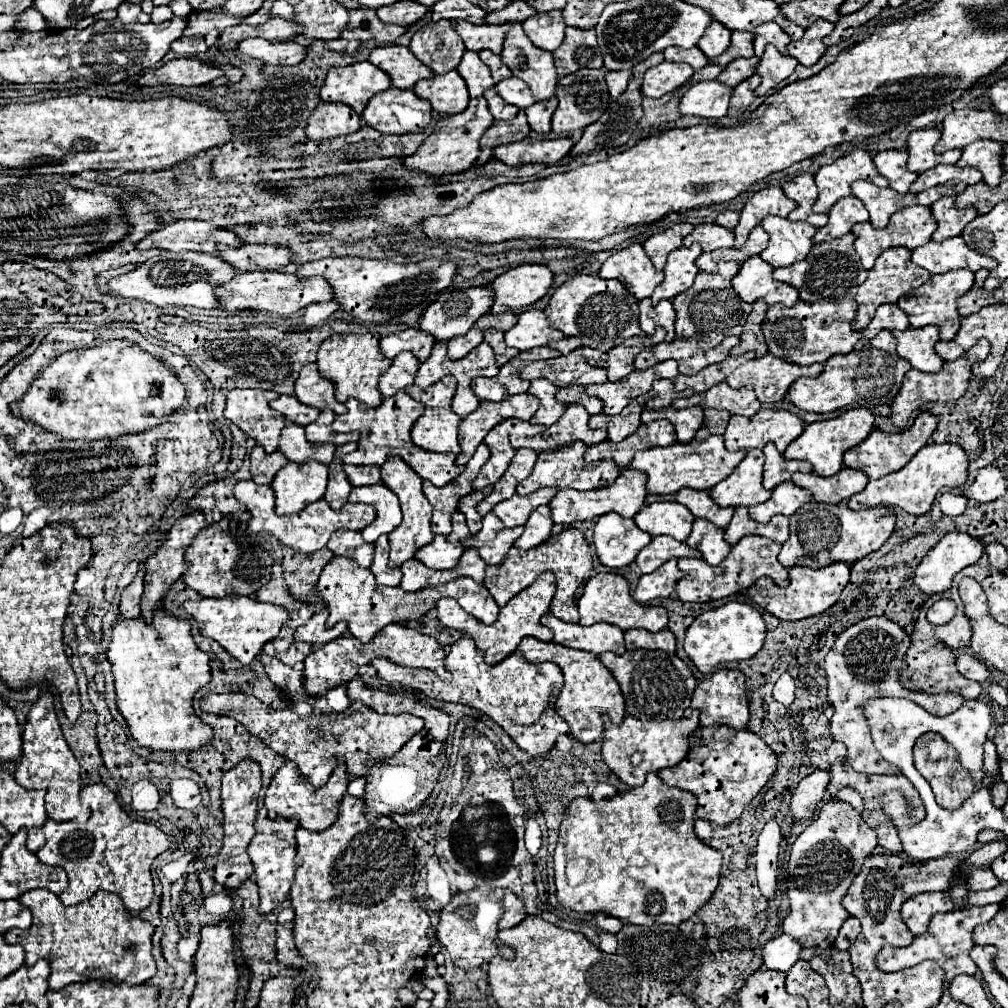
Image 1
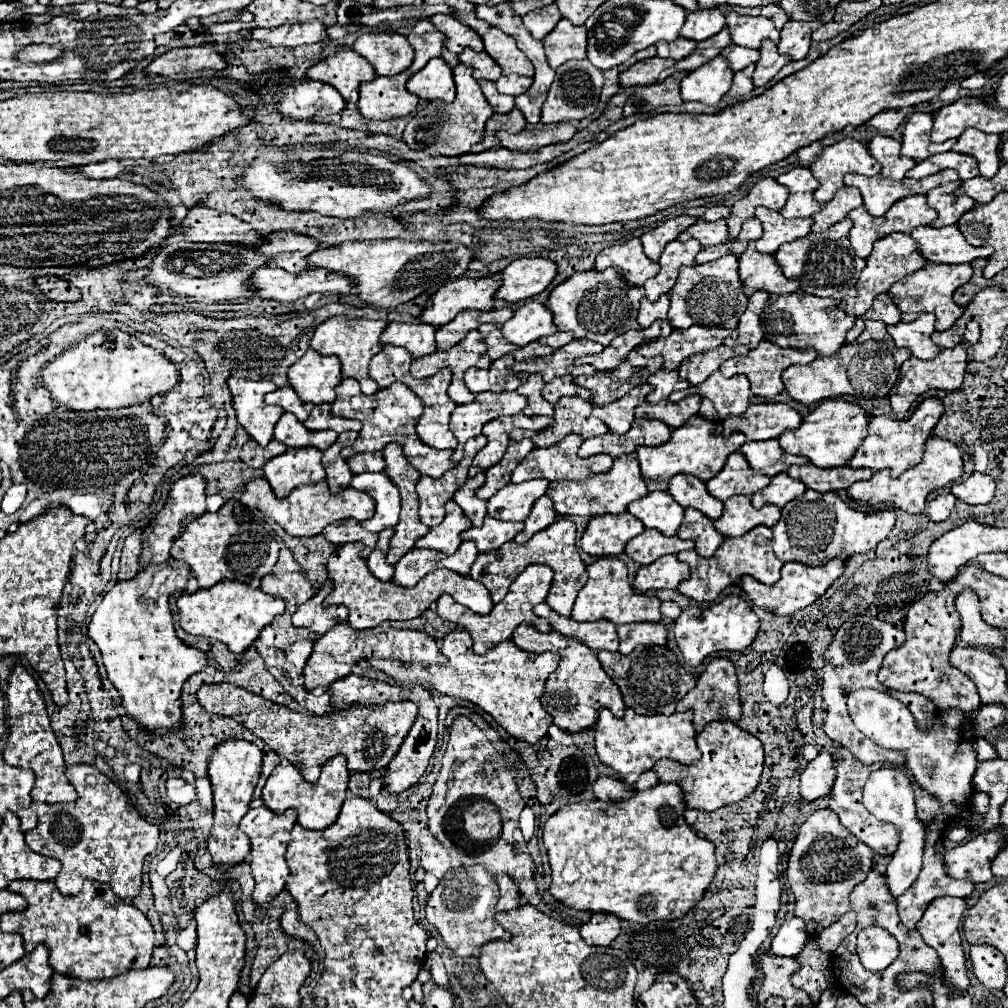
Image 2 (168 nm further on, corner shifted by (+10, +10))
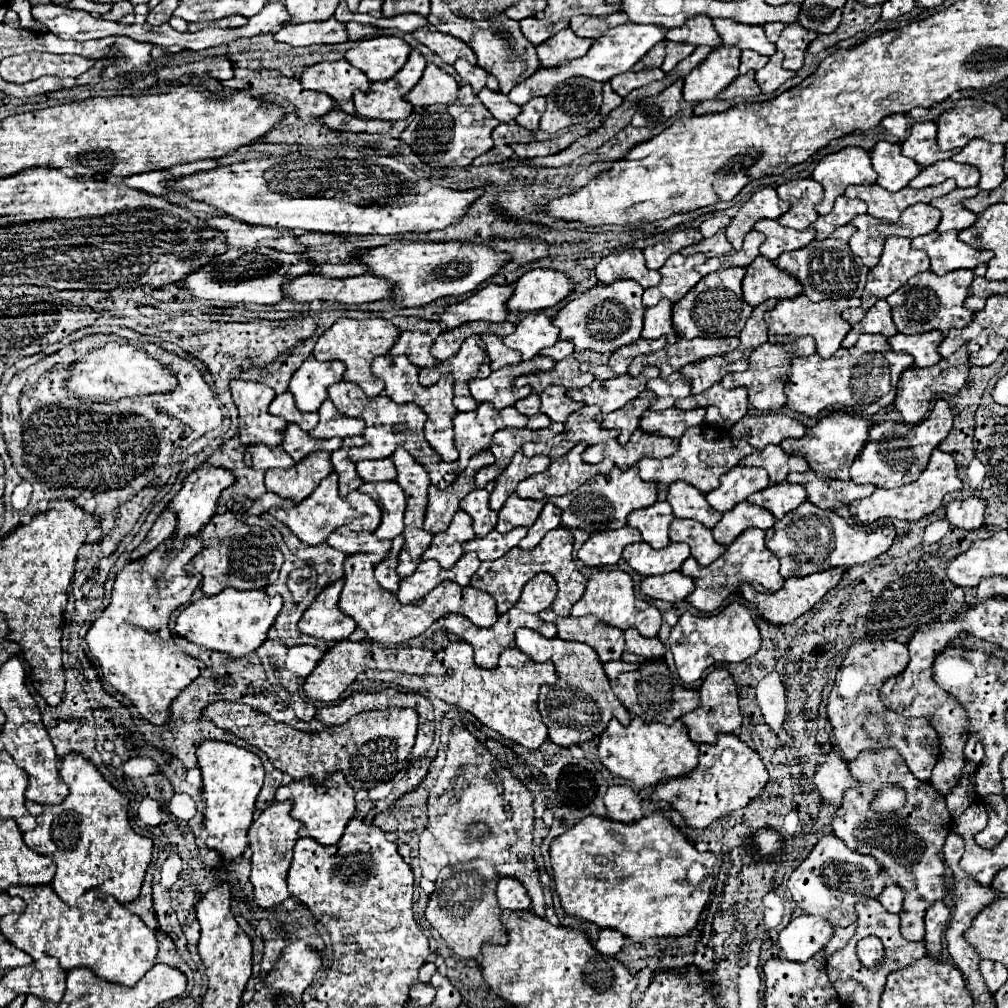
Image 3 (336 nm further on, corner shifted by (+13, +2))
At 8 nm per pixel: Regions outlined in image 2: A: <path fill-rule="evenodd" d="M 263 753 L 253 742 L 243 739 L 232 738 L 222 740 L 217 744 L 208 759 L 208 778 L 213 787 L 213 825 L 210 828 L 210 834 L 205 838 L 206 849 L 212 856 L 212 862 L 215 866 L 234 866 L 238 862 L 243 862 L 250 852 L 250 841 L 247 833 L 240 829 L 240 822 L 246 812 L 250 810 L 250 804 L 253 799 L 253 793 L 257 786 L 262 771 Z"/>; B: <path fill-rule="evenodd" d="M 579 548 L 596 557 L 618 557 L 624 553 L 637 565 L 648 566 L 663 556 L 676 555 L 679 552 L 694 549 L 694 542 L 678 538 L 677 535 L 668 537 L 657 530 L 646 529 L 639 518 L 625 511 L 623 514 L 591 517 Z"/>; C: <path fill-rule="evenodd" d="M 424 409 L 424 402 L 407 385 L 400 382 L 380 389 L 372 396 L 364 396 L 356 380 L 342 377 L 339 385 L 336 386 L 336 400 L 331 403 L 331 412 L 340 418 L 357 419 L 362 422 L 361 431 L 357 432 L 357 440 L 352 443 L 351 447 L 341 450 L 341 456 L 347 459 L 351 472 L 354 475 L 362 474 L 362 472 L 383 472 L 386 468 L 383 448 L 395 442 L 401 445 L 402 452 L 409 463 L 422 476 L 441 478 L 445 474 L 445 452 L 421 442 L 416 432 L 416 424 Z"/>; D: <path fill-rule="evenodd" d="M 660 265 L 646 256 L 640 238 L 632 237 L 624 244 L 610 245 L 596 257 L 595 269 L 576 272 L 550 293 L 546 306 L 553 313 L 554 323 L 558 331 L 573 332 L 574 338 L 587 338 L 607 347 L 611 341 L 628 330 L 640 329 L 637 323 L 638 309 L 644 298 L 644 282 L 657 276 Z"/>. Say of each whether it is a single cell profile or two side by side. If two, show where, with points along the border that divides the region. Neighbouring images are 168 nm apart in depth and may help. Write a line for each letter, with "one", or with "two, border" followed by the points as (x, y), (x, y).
A: one
B: two, border (646, 529), (635, 535), (625, 545), (624, 552)
C: two, border (382, 451), (359, 452), (347, 459)
D: two, border (595, 269), (602, 270), (612, 267), (634, 285), (641, 286)

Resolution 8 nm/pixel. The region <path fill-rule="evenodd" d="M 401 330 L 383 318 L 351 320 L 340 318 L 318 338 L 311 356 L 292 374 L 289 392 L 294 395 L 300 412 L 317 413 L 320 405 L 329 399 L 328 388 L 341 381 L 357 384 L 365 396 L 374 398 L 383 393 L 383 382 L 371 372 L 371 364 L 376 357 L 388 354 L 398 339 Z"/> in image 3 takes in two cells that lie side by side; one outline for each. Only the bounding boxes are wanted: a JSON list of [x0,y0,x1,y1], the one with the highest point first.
[[312,318,401,398],[289,355,346,413]]

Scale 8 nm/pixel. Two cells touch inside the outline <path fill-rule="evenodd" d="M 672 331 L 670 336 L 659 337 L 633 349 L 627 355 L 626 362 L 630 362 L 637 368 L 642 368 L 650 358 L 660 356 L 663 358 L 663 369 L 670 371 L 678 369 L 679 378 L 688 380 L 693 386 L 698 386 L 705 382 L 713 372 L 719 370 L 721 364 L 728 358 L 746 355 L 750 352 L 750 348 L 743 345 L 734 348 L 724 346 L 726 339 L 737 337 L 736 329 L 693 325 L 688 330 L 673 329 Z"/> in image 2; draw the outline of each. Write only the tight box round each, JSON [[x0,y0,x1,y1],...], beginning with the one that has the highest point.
[[626,325,737,369],[678,345,750,386]]

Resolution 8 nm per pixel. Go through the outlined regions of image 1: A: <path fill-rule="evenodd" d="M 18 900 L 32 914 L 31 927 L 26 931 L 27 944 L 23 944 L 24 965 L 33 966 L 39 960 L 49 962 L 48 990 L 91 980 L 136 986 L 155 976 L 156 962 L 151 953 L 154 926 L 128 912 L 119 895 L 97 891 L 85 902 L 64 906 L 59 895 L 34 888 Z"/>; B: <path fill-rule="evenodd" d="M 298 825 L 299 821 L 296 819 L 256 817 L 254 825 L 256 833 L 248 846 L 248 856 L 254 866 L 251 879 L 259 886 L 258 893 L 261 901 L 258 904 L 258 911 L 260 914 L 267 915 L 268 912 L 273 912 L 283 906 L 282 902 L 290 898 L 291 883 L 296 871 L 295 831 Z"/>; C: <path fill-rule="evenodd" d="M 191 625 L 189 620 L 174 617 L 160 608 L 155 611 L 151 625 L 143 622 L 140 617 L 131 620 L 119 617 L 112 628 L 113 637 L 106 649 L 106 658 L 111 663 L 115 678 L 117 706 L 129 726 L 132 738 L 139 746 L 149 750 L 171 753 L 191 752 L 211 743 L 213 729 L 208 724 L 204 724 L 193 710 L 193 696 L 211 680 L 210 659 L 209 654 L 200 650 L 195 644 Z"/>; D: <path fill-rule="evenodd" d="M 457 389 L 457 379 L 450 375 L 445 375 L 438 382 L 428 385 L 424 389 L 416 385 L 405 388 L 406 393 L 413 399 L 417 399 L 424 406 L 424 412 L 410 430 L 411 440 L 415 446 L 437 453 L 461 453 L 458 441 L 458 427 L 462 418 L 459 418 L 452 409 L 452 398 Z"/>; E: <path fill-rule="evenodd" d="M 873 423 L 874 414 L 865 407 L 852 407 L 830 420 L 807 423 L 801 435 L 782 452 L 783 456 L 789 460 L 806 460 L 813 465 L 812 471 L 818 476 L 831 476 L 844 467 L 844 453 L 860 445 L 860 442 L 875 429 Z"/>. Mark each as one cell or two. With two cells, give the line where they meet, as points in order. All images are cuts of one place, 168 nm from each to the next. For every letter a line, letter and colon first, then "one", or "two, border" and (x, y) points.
A: one
B: one
C: one
D: one
E: one

